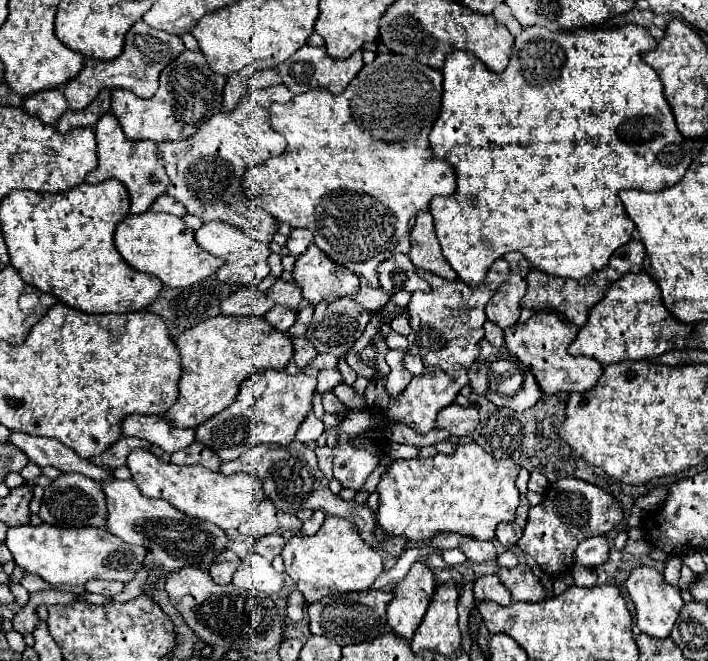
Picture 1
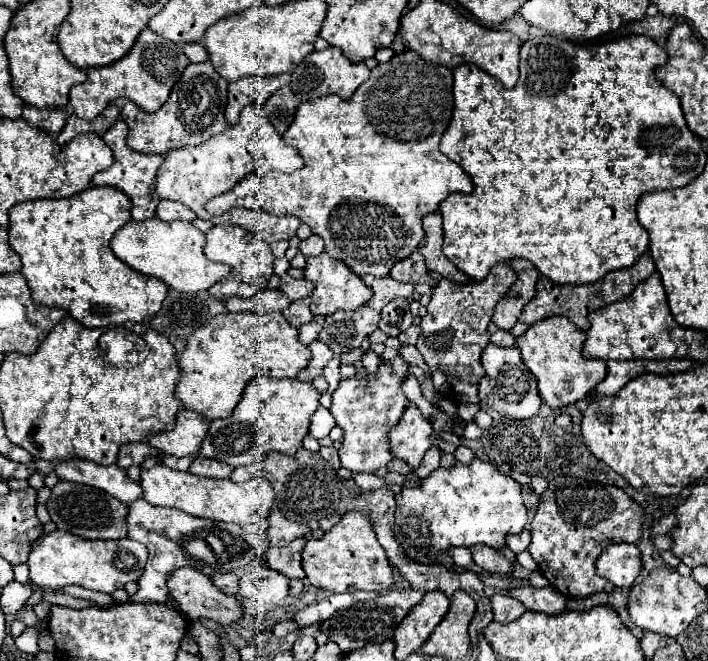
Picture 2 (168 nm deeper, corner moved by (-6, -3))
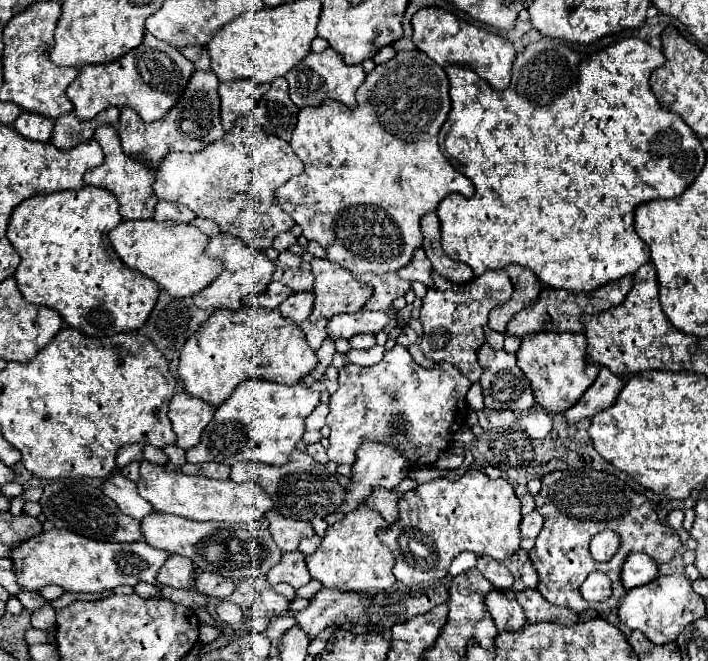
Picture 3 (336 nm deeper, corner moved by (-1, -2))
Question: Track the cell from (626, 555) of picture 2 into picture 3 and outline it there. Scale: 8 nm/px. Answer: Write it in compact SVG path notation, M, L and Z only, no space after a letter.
M631 553L627 557L621 573L625 589L651 583L655 577L659 577L659 565L653 557L647 557L645 553Z

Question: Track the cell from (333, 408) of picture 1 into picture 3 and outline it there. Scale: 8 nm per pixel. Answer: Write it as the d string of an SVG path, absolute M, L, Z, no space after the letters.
M399 343L385 351L383 361L377 365L361 367L349 363L339 369L339 389L329 397L327 425L331 427L331 433L327 455L337 465L353 465L355 453L365 439L391 435L393 417L403 417L405 429L411 435L409 459L421 459L421 469L431 467L439 453L449 447L453 435L465 425L465 393L469 387L471 381L451 363L435 363L431 369L423 369Z

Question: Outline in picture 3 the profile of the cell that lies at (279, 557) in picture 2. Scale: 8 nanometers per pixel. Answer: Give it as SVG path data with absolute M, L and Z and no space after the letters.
M299 551L283 553L281 563L275 565L275 567L267 573L267 581L269 581L271 585L289 583L293 589L299 589L299 587L307 585L307 583L311 581L311 575L309 575L309 571L307 571L303 553L299 553Z

